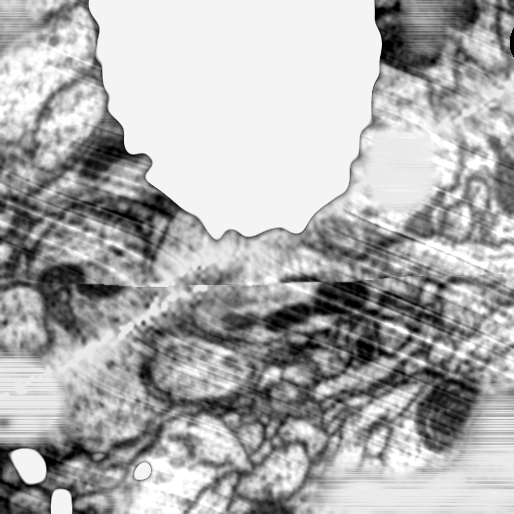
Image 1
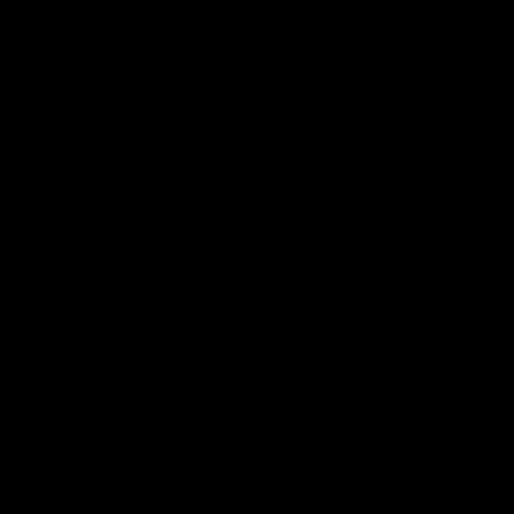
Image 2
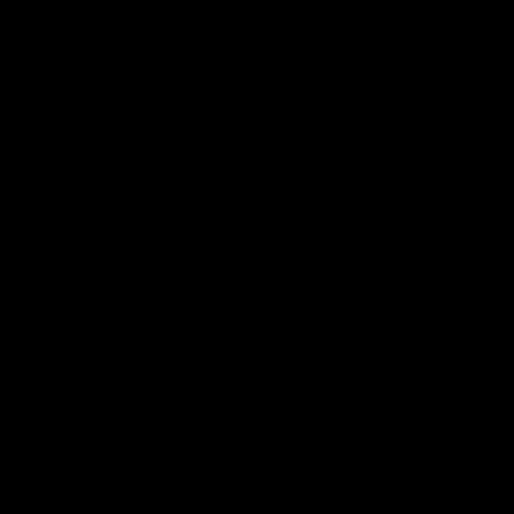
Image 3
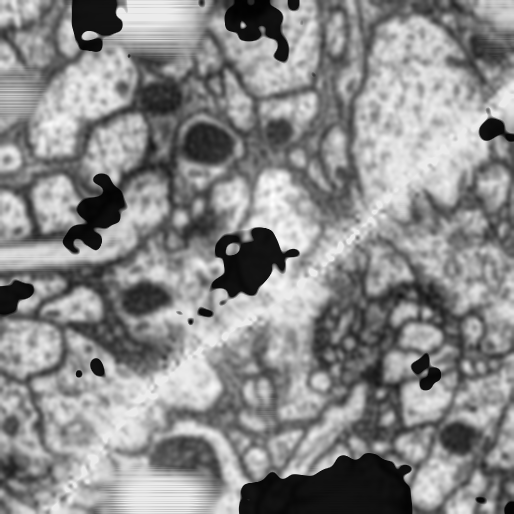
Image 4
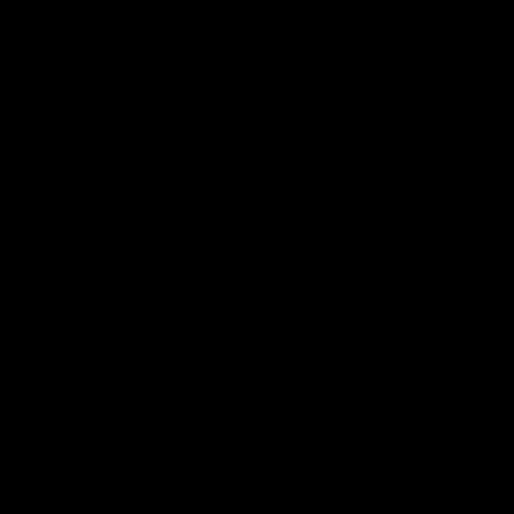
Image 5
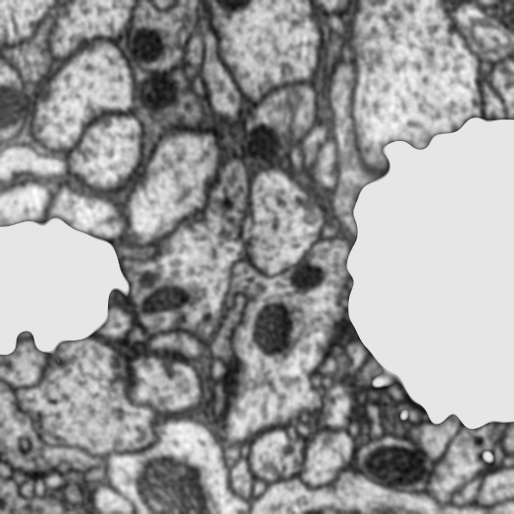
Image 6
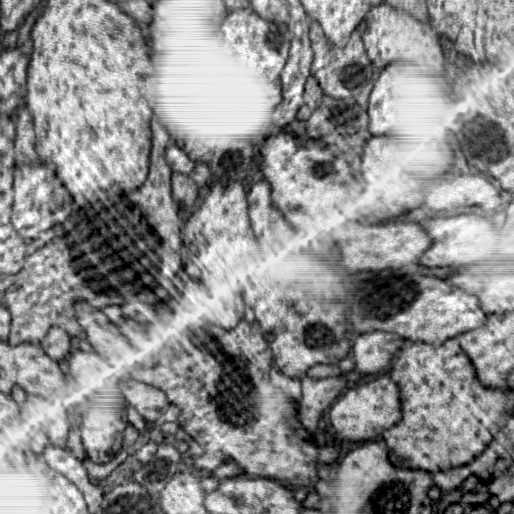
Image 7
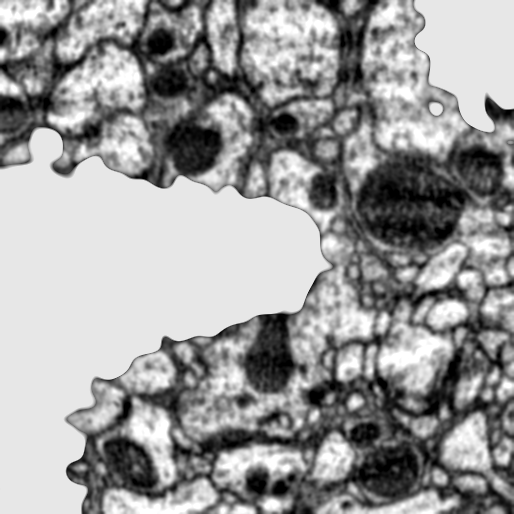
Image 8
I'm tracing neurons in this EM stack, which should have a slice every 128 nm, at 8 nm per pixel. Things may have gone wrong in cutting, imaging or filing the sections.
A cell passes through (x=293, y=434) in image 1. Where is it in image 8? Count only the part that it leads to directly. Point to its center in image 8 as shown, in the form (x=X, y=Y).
(x=265, y=473)

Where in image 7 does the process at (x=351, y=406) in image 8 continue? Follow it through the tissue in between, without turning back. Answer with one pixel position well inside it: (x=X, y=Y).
(x=143, y=454)

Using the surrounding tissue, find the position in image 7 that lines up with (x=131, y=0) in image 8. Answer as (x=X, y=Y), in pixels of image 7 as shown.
(x=376, y=28)

